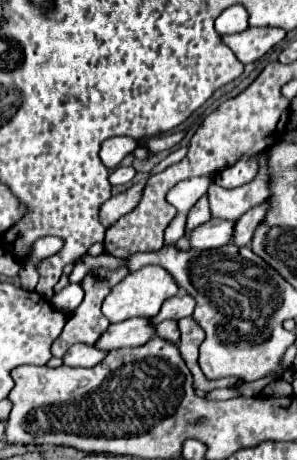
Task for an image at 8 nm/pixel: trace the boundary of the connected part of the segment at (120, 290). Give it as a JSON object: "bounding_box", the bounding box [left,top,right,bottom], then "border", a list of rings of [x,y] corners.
{"bounding_box":[103,266,179,322],"border":[[[143,266],[137,272],[129,272],[113,290],[111,294],[105,298],[103,302],[103,314],[109,318],[109,322],[123,322],[135,316],[141,318],[153,318],[163,300],[173,298],[179,294],[179,286],[175,284],[175,280],[171,278],[171,274],[165,268],[159,266]]]}

